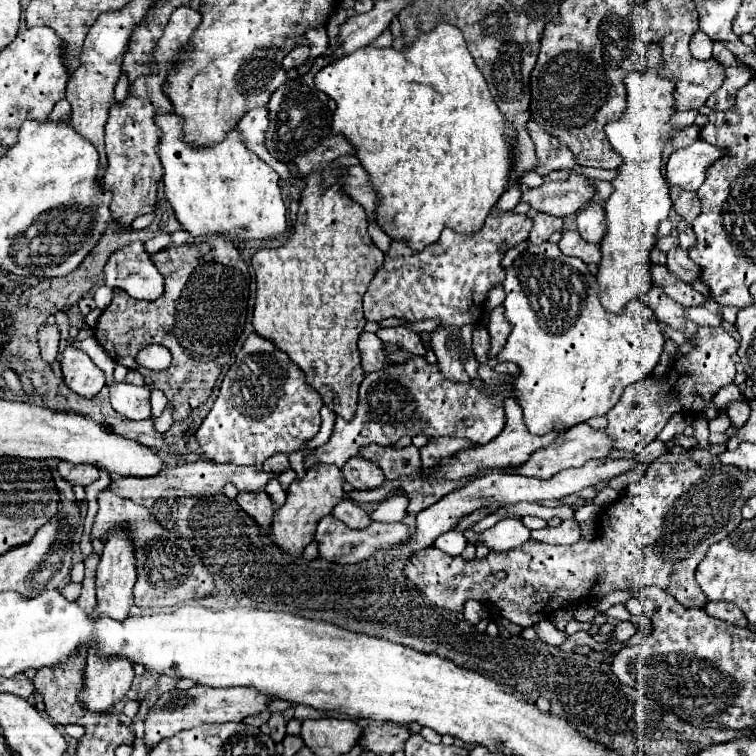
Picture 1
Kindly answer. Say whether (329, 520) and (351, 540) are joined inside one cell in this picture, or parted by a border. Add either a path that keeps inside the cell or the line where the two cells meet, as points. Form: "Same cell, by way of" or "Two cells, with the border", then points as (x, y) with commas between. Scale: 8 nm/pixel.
Same cell, by way of (337, 533), (344, 538)

